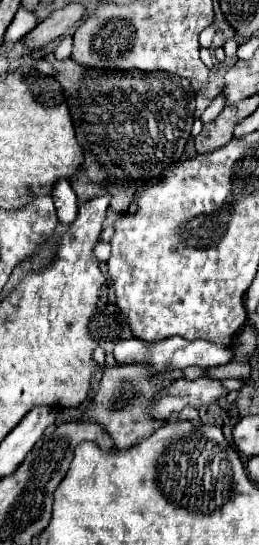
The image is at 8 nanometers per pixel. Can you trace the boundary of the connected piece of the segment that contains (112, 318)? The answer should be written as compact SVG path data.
M112 303L96 311L96 315L88 323L88 329L90 329L90 335L96 339L96 343L106 351L106 365L114 363L112 349L116 341L134 337L130 327L126 325L126 319L120 315L118 307Z

